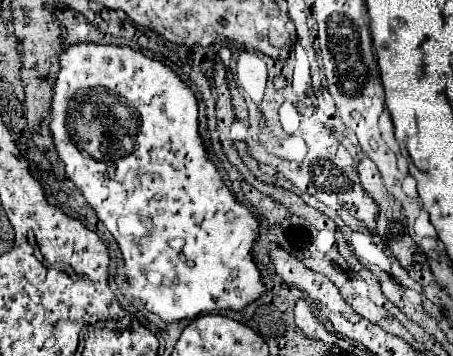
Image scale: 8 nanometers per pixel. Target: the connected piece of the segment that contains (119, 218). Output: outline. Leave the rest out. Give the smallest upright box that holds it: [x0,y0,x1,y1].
[50,44,264,330]

